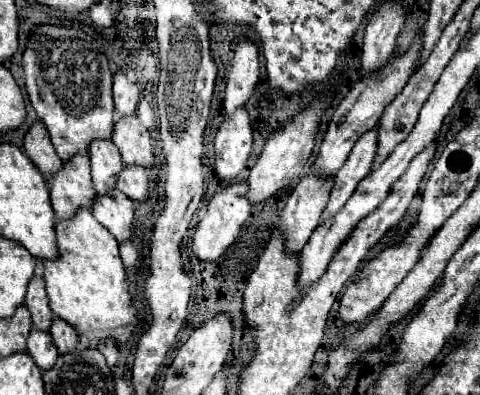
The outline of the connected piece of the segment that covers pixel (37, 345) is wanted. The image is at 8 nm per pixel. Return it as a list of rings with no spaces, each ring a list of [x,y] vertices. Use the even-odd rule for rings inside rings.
[[[31,328],[27,338],[27,352],[33,356],[35,364],[41,370],[49,370],[57,360],[57,346],[53,344],[53,338],[49,332],[41,332],[39,328]]]

